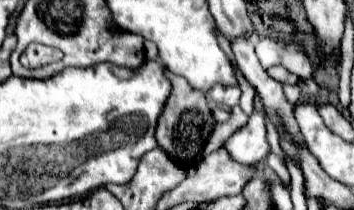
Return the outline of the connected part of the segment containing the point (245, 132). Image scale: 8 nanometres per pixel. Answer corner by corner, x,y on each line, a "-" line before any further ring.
255,110
249,118
249,122
233,132
223,148
229,152
229,156
243,166
255,166
259,168
267,156
269,156
269,146
265,146
265,118
259,110

